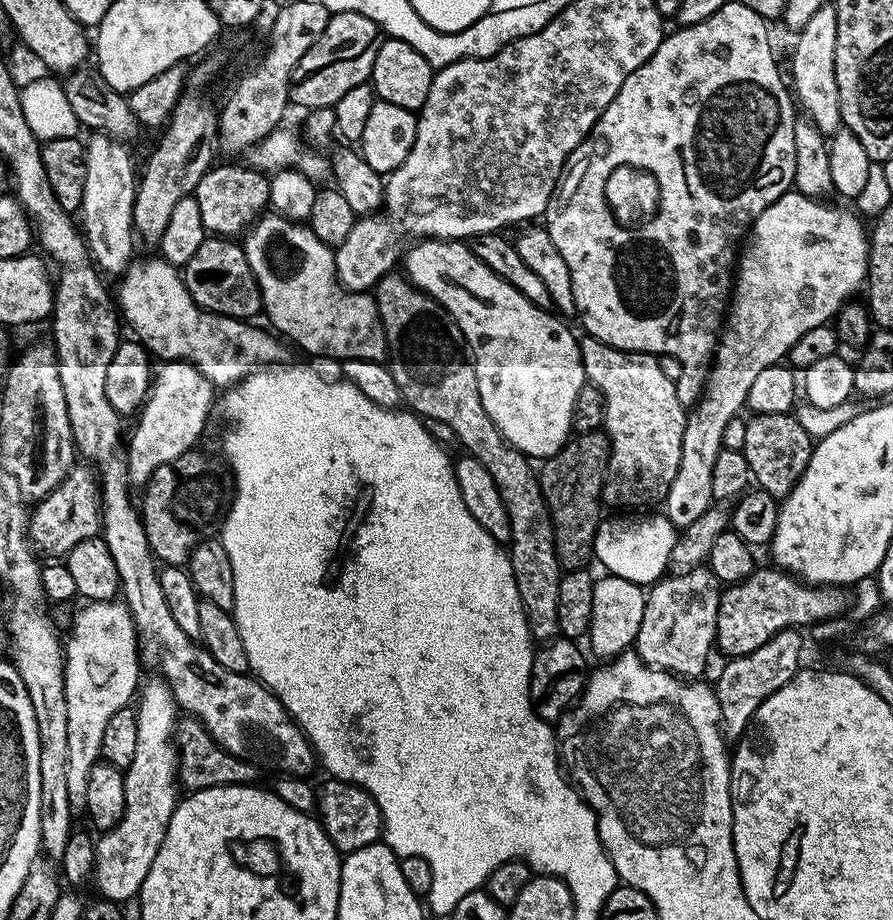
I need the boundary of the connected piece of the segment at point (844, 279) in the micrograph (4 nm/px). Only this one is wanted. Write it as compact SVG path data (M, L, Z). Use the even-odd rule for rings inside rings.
M789 190L784 193L782 198L778 198L770 206L766 206L766 210L762 210L760 217L758 217L751 226L746 237L746 243L739 253L738 263L734 269L734 287L730 293L730 307L727 309L726 319L718 337L718 343L716 345L714 359L710 365L708 378L704 382L704 393L700 396L699 404L687 413L684 422L682 458L678 466L678 474L674 478L674 482L670 482L668 495L665 496L662 501L662 508L665 508L663 511L666 513L667 523L671 525L671 527L673 524L676 530L688 528L690 522L695 522L698 518L702 518L702 514L706 514L708 507L713 504L712 491L710 490L710 477L714 475L714 461L717 460L720 449L724 447L726 425L728 425L735 416L739 416L745 411L748 395L750 394L750 386L758 379L758 374L762 374L762 370L766 370L766 366L774 366L775 364L781 363L794 346L794 342L798 342L798 338L802 338L802 334L806 334L806 330L814 330L814 326L822 326L823 324L829 323L829 321L839 313L840 309L855 297L852 295L854 295L859 288L861 291L861 289L865 287L868 279L868 246L870 243L870 236L866 231L865 221L861 219L855 211L851 210L851 212L847 212L844 208L835 208L834 205L828 203L832 202L821 202L819 199L811 196L803 196L801 192Z

